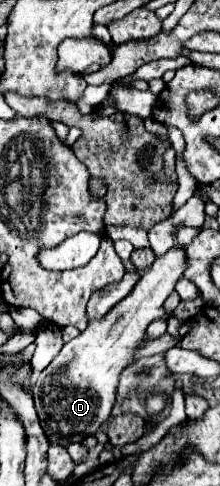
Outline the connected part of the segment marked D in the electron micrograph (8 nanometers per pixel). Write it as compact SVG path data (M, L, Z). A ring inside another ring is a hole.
M175 244L167 254L155 258L153 266L143 272L127 298L123 298L105 318L89 322L89 326L77 338L67 342L57 358L37 376L33 384L33 402L41 428L51 444L69 446L71 442L81 442L83 438L93 436L111 416L115 388L123 368L141 356L155 356L175 346L175 338L163 336L137 350L145 340L147 326L157 318L169 316L163 302L173 292L185 270L187 252L183 246Z

